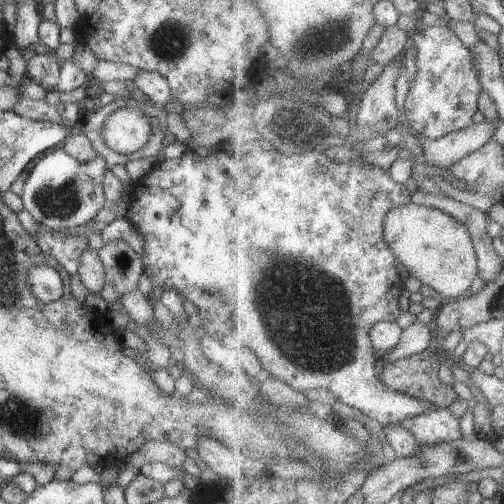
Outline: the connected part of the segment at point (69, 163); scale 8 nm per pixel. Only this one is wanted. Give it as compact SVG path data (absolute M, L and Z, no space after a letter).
M61 149L52 150L27 174L20 197L23 208L50 231L75 227L82 230L107 205L103 186L107 168L106 160L99 153L92 161L80 163Z

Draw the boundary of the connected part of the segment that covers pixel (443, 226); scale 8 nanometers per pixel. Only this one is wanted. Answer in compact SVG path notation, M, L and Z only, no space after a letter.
M413 203L395 209L388 216L385 236L411 275L434 288L445 302L469 295L476 278L481 277L477 242L469 226L441 209Z

